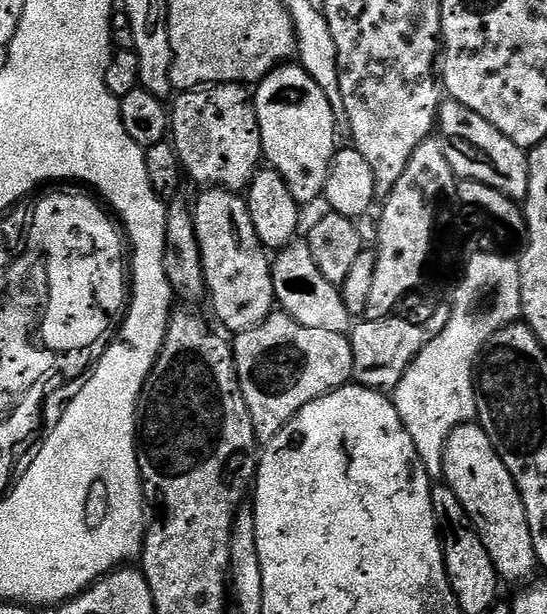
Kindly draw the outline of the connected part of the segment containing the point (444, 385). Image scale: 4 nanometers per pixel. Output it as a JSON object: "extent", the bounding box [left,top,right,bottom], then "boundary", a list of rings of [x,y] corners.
{"extent":[391,293,521,479],"boundary":[[[501,293],[501,297],[505,297],[505,301],[493,309],[493,317],[489,317],[489,321],[485,321],[485,313],[457,313],[457,317],[450,317],[447,327],[443,327],[443,331],[419,351],[396,389],[392,390],[391,400],[399,411],[399,419],[403,419],[403,427],[407,427],[407,435],[411,435],[411,443],[415,443],[415,451],[431,479],[444,478],[443,451],[451,431],[460,425],[470,424],[477,416],[475,366],[487,344],[485,325],[493,325],[493,329],[499,331],[504,325],[512,325],[520,318],[521,304],[517,302],[517,293]]]}

